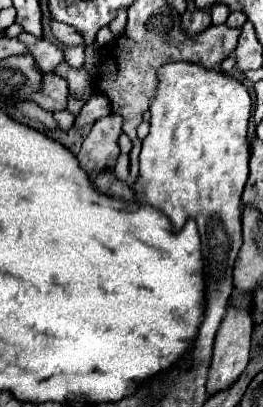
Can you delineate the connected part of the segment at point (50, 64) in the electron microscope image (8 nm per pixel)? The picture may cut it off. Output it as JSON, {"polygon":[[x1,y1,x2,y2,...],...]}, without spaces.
{"polygon":[[21,33,17,39,27,45,29,53,33,55,35,63,39,65,39,69,41,69,43,73,53,71,55,65,63,61,63,51,61,51,57,45,53,45,51,41,47,41,46,38,33,37,33,35,29,35,29,33]]}

